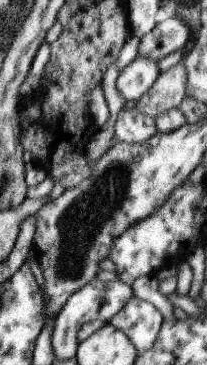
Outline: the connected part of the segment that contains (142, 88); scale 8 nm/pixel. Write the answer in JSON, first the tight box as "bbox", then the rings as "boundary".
{"bbox":[117,55,159,100],"boundary":[[[139,55],[121,70],[117,78],[117,91],[126,100],[138,100],[147,93],[159,74],[159,61]]]}

